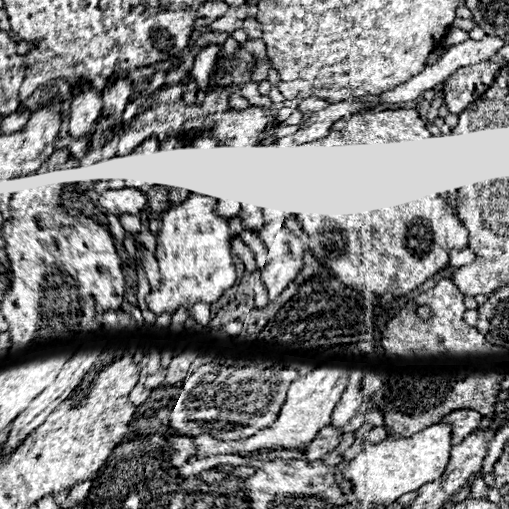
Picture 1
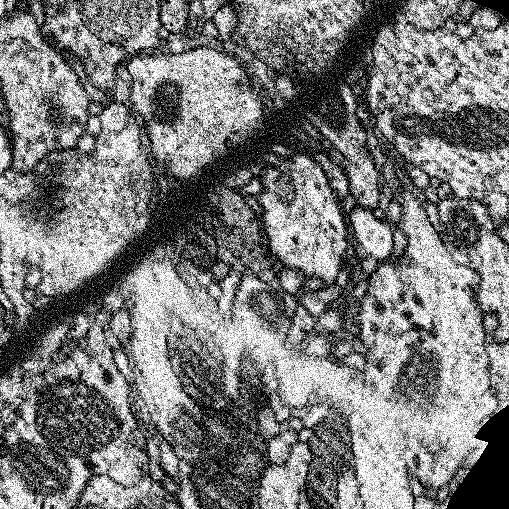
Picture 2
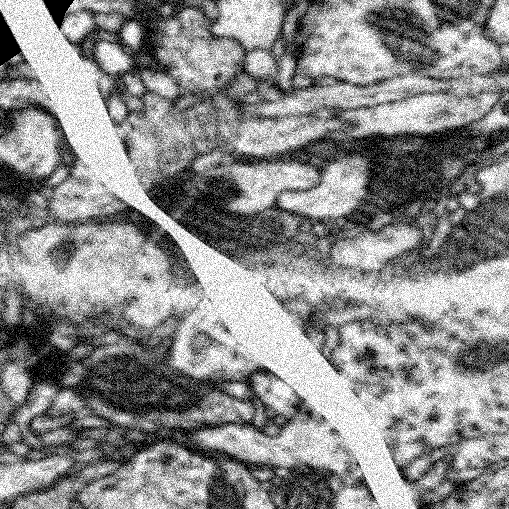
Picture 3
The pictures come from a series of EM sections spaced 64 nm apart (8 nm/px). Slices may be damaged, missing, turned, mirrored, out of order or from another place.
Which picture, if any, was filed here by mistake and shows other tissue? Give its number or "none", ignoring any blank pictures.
none

